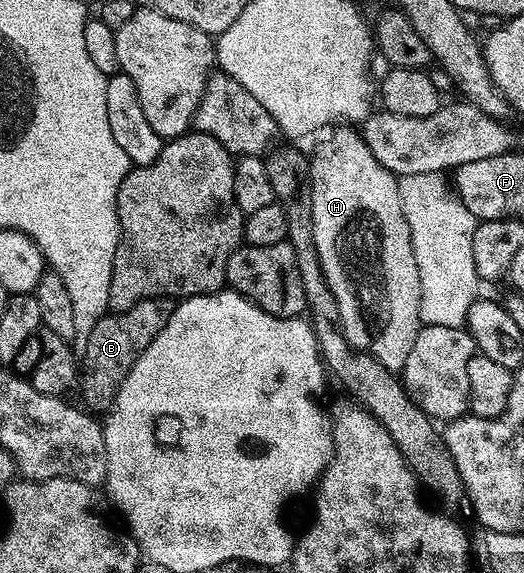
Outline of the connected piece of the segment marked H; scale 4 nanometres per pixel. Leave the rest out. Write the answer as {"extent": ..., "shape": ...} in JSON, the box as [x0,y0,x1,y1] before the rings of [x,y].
{"extent":[309,127,421,371],"shape":[[[339,127],[332,133],[335,134],[315,154],[312,152],[309,157],[311,198],[313,199],[313,239],[317,243],[317,255],[319,256],[325,279],[337,299],[338,322],[345,339],[354,349],[360,349],[363,353],[369,354],[373,359],[377,359],[377,363],[381,363],[387,369],[399,371],[402,370],[405,359],[409,359],[409,351],[413,351],[413,343],[417,339],[421,328],[419,320],[419,312],[421,311],[421,275],[417,271],[417,259],[413,255],[409,223],[405,219],[405,211],[401,207],[399,178],[385,167],[381,167],[381,163],[377,163],[377,159],[369,151],[363,134],[358,128]]]}

